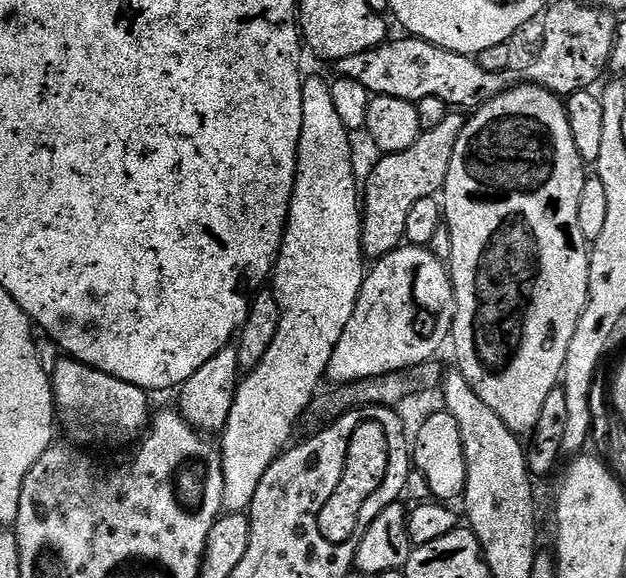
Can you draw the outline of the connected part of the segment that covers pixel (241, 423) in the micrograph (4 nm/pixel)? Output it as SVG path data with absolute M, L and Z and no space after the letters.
M321 74L306 76L301 82L301 89L303 90L303 130L299 138L297 181L289 207L289 223L285 226L285 237L281 240L281 252L277 256L277 267L274 268L271 277L272 291L276 292L277 301L281 303L279 330L275 330L275 342L271 342L271 350L267 350L267 354L263 356L263 362L259 362L259 366L248 369L247 375L237 385L235 402L231 406L231 414L227 418L227 426L219 436L221 461L223 462L223 509L225 512L245 512L248 509L249 504L255 498L255 490L259 490L259 482L263 482L263 474L267 474L269 467L277 461L277 457L285 451L287 445L294 439L294 437L292 438L293 428L295 432L301 415L305 413L307 406L322 387L321 379L323 381L326 379L331 354L335 350L339 338L343 338L343 330L347 330L347 322L351 322L351 314L355 314L357 299L367 275L367 260L361 250L362 205L359 203L359 176L357 180L356 174L353 173L353 144L349 141L352 140L351 133L343 126L338 112L335 111L335 106L331 102L330 81L328 79L324 80L323 76Z

